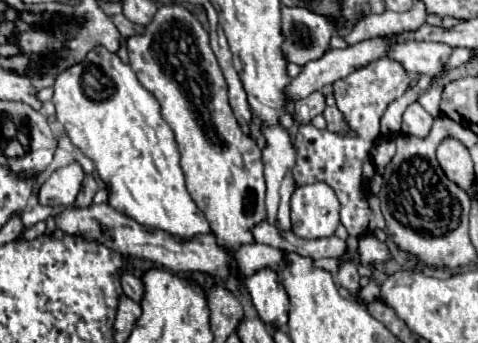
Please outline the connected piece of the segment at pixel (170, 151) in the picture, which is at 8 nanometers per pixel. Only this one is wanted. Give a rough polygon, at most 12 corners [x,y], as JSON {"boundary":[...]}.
{"boundary":[[98,48],[56,78],[108,204],[182,242],[212,234],[156,98]]}

